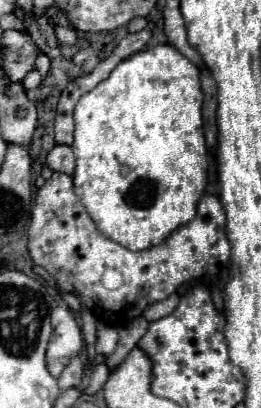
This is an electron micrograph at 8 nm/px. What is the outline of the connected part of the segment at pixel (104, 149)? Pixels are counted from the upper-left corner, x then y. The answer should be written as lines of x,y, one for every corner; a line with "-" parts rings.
158,45
154,49
144,49
138,51
134,55
130,55
128,59
120,61
110,77
106,81
102,81
100,85
96,85
92,91
88,91
86,95
82,95
82,99
78,101
76,109
74,109
74,121
76,121
76,129
74,129
74,143
72,143
72,151
76,155
76,171
74,171
74,193
80,197
82,205
86,207
88,215
92,217
92,221
96,223
98,231
128,247
130,251
142,251
148,247
154,247
156,243
162,243
174,229
178,229
180,225
192,221
196,217
196,205
200,195
205,192
207,184
208,170
208,149
204,136
202,105
204,102
204,94
200,89
200,79
198,79
200,71
196,65
192,65
182,53
178,53
176,47
172,45

